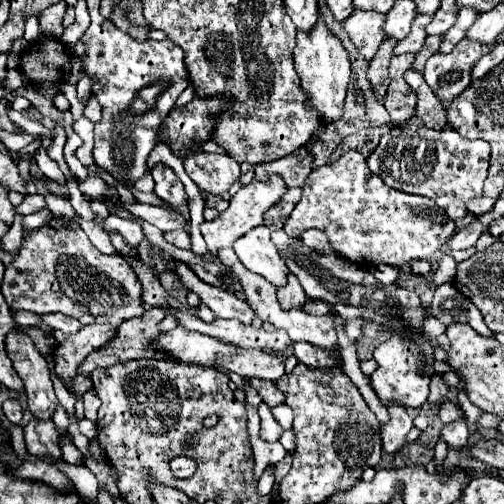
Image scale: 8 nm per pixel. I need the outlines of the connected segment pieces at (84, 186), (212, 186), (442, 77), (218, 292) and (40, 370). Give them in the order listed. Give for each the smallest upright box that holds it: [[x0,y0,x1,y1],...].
[[79,175,105,201],[183,149,241,195],[423,39,483,103],[175,261,255,325],[5,329,59,417]]

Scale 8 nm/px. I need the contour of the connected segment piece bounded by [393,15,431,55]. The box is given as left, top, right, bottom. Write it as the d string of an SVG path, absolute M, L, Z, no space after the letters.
M417 15L415 19L413 19L413 25L411 25L411 33L405 37L405 39L401 39L401 41L397 41L397 45L395 45L395 49L393 49L393 55L403 55L403 53L417 53L419 49L421 49L421 45L423 45L423 41L425 41L425 25L431 21L431 17L429 15Z

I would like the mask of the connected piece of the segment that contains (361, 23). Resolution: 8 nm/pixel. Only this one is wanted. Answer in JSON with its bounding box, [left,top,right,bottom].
[343,11,385,61]

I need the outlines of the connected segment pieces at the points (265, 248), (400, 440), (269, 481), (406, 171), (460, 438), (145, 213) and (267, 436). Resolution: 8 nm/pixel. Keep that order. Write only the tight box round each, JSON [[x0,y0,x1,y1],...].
[[233,225,289,287],[381,405,413,455],[257,466,275,496],[367,117,489,221],[441,419,469,447],[117,199,189,231],[257,403,283,441]]

